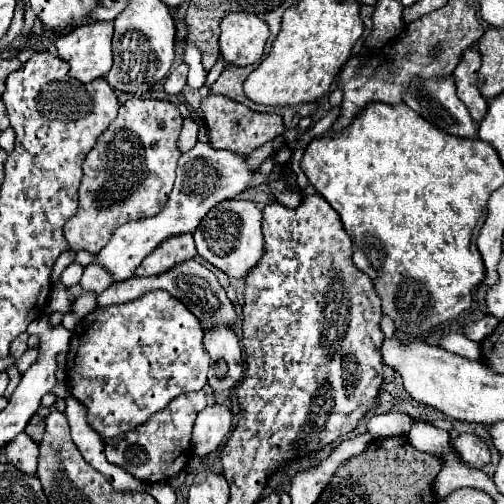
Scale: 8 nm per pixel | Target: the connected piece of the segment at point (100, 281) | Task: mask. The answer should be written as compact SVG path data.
M93 264L85 266L81 282L79 282L79 286L83 290L89 288L89 290L97 290L97 292L103 292L109 284L111 284L109 274L105 274L105 270L101 270L101 266L93 266Z

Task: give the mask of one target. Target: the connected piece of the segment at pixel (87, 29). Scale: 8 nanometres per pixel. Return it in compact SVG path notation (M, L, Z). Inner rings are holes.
M89 22L59 36L55 44L59 58L69 64L71 76L89 84L95 78L105 78L111 70L111 40L113 22Z

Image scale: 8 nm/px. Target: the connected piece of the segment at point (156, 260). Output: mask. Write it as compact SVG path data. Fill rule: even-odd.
M181 234L181 238L169 238L165 246L157 246L157 250L153 250L153 254L149 254L145 262L141 262L141 266L137 268L137 276L165 274L179 262L193 260L195 256L197 256L197 248L193 234Z

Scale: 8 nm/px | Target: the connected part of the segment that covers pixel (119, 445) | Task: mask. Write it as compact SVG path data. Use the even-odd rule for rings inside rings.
M199 390L197 394L181 394L173 398L173 402L165 410L161 410L161 414L153 414L149 422L143 422L141 426L117 436L115 440L105 442L107 460L125 466L125 470L129 470L135 478L141 478L149 484L177 476L191 458L191 428L195 416L205 406L207 402L203 390Z

